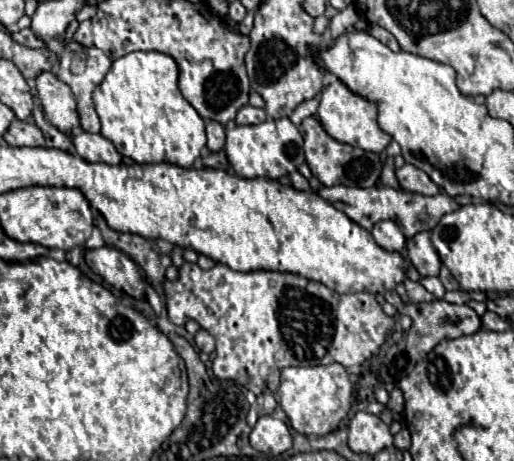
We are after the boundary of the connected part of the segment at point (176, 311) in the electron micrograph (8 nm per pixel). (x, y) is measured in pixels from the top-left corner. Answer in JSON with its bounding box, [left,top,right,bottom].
[164,261,394,395]

